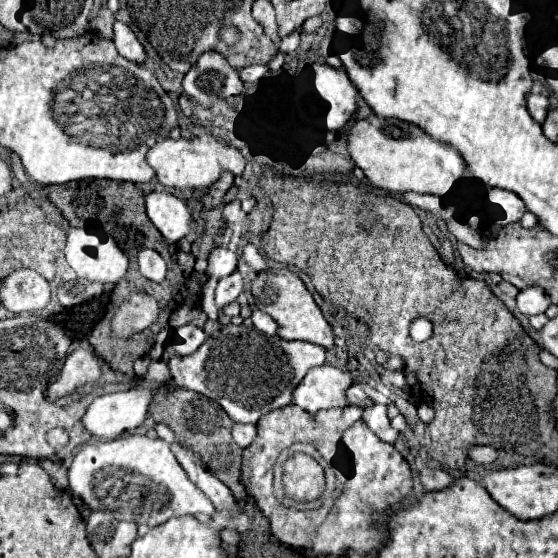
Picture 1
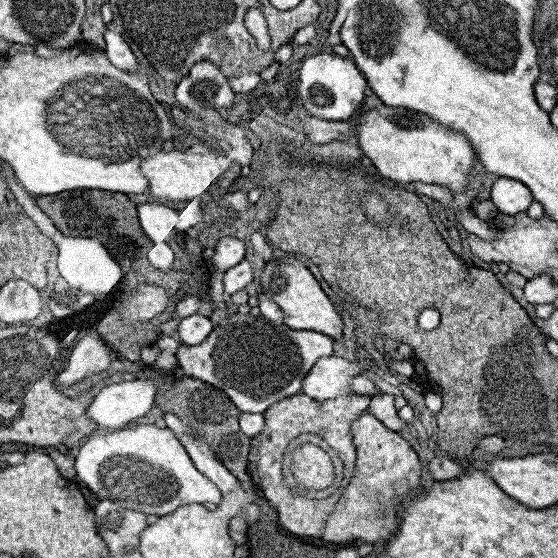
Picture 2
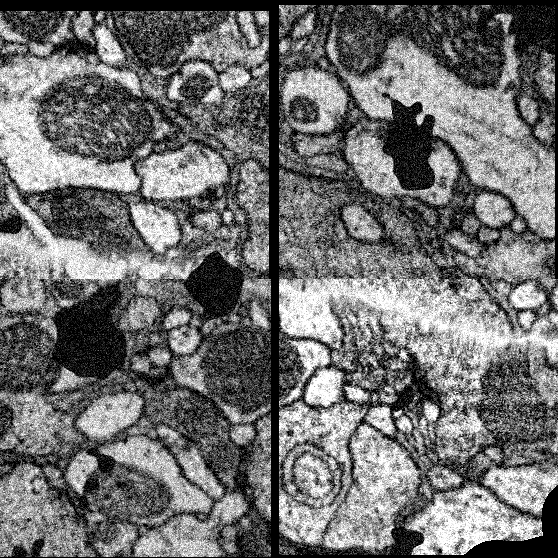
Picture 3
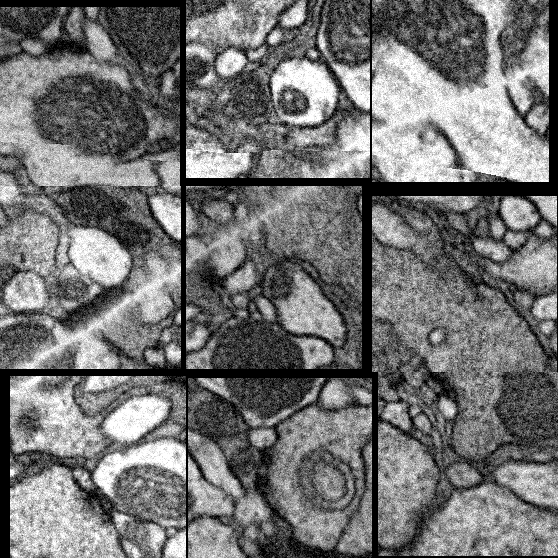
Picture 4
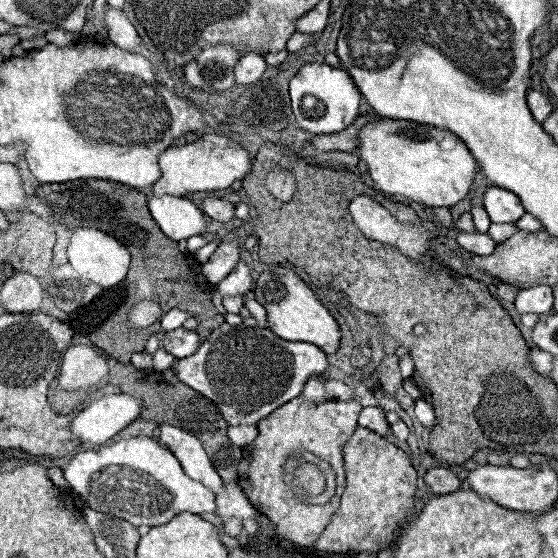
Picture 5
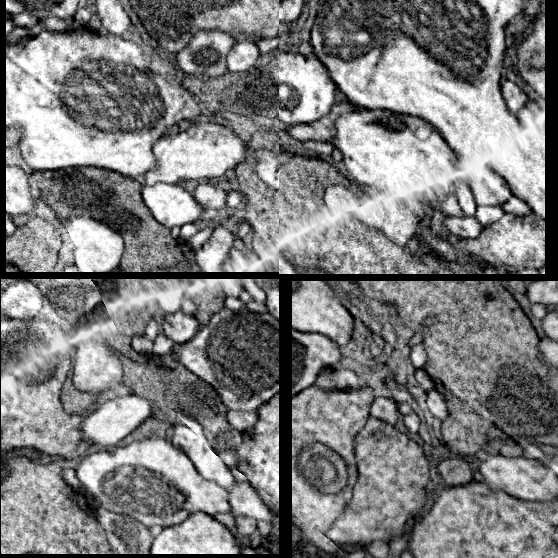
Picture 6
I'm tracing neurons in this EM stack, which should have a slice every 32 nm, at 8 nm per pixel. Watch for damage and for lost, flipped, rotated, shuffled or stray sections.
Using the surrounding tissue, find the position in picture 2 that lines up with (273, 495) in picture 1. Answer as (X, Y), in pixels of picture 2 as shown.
(281, 484)

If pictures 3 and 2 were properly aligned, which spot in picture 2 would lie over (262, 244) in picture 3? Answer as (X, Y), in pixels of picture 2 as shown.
(287, 224)

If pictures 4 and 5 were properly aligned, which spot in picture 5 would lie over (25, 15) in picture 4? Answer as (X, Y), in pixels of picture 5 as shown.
(49, 7)

